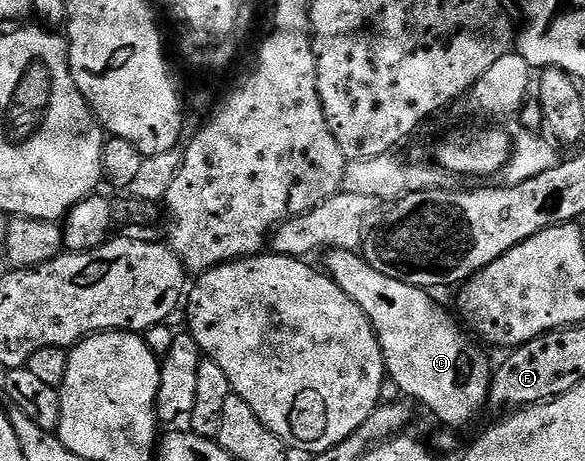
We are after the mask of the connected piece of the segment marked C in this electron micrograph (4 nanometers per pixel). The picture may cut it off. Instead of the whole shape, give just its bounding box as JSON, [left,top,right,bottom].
[326,251,493,429]

